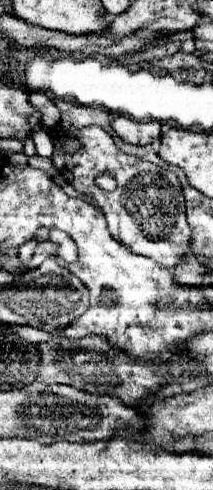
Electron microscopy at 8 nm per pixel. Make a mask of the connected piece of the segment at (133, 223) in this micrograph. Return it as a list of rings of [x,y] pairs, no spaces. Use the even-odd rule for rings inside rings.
[[[101,126],[69,130],[69,136],[65,140],[77,140],[81,142],[81,146],[75,152],[67,152],[63,150],[61,142],[55,142],[51,160],[77,192],[91,196],[97,202],[107,218],[111,236],[135,254],[149,256],[161,266],[179,264],[179,260],[189,254],[191,228],[185,220],[185,198],[175,172],[125,154],[113,144],[111,134]],[[101,174],[113,176],[117,180],[117,190],[101,190],[95,184],[97,176]]]

